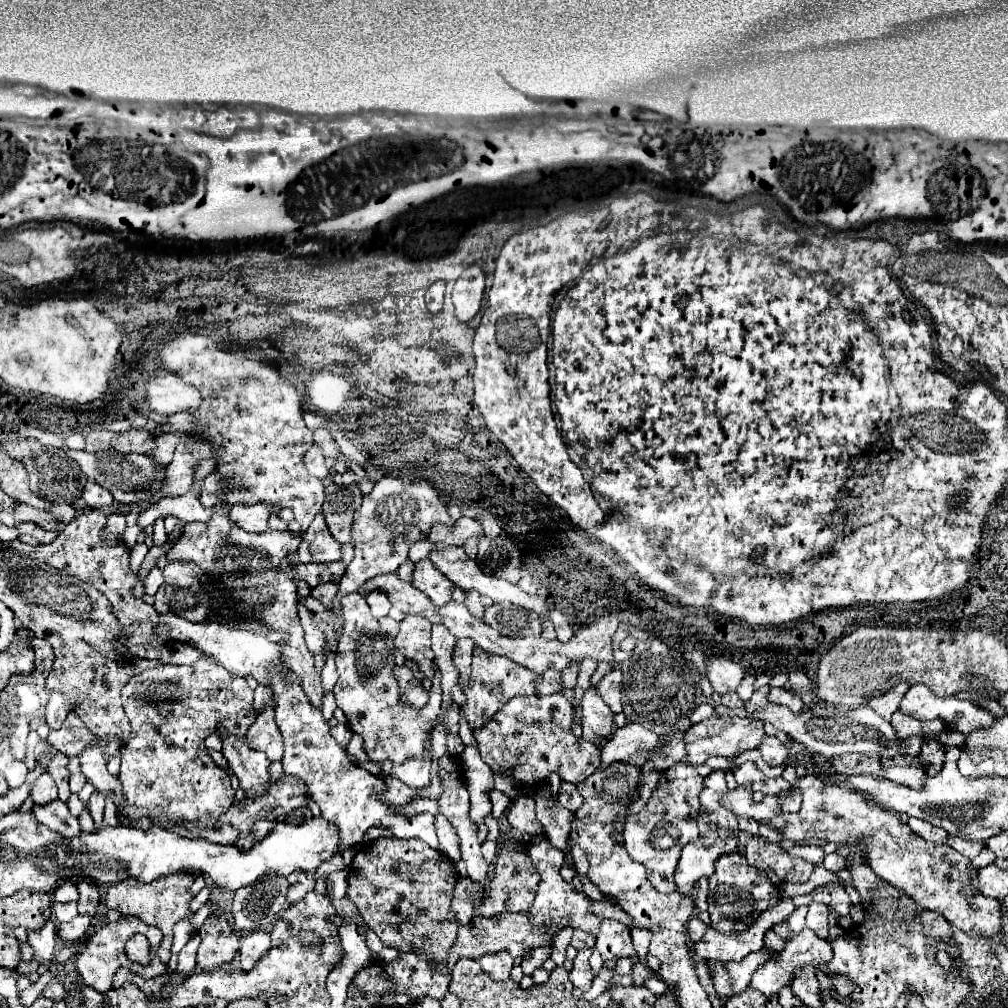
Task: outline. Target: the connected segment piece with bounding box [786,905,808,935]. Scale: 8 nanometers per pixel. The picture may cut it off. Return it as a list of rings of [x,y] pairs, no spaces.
[[[802,905],[802,907],[797,907],[796,911],[790,915],[790,919],[786,919],[786,925],[788,925],[788,929],[796,935],[802,927],[804,927],[804,917],[806,917],[806,911],[808,911],[808,907],[806,905]]]

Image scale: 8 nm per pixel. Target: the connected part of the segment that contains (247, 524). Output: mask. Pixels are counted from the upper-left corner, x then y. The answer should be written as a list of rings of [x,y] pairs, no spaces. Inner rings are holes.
[[[256,503],[250,507],[230,507],[230,519],[250,533],[266,531],[270,517],[270,507],[264,503]]]

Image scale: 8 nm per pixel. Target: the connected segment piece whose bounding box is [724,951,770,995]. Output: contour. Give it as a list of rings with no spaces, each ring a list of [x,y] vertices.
[[[762,951],[748,955],[748,959],[744,961],[728,961],[724,963],[728,975],[730,975],[730,983],[732,983],[732,995],[740,995],[742,991],[746,991],[746,987],[750,985],[750,977],[754,975],[754,971],[768,959],[770,955],[762,955]]]

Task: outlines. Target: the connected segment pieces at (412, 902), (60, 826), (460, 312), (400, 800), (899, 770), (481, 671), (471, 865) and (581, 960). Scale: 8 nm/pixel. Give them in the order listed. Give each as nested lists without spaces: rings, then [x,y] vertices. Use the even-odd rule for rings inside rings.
[[[380,837],[358,849],[350,871],[348,871],[348,897],[360,909],[366,925],[380,937],[388,947],[402,951],[404,947],[416,947],[416,951],[428,953],[436,961],[438,968],[447,972],[446,957],[448,947],[456,939],[456,913],[452,909],[440,911],[440,903],[452,903],[454,885],[458,881],[458,871],[450,859],[444,859],[436,849],[428,847],[420,839],[398,839],[398,837]]]
[[[56,799],[52,803],[46,803],[46,805],[34,805],[32,813],[36,815],[36,819],[42,825],[58,831],[64,837],[74,837],[74,835],[80,833],[78,819],[68,811],[66,803],[60,801],[60,799]]]
[[[478,265],[468,267],[460,279],[454,285],[452,301],[454,301],[454,313],[462,323],[468,323],[476,317],[476,313],[482,307],[482,297],[486,289],[486,277],[484,271]]]
[[[388,779],[388,803],[406,807],[416,793],[418,793],[416,789],[410,789],[408,785],[398,783],[398,779]]]
[[[901,766],[881,769],[881,776],[895,783],[909,786],[915,790],[920,790],[920,783],[922,783],[924,773],[922,773],[920,769],[911,768],[911,766]]]
[[[474,647],[472,657],[472,671],[466,687],[462,689],[466,695],[466,703],[462,705],[464,719],[468,721],[470,729],[484,727],[512,697],[516,695],[536,695],[536,681],[540,681],[540,675],[520,667],[518,663],[510,661],[508,657],[482,651],[480,647]]]
[[[444,755],[440,761],[438,761],[438,771],[440,771],[440,783],[442,783],[442,795],[438,799],[438,809],[440,813],[456,827],[458,831],[458,837],[460,837],[460,847],[462,847],[462,859],[466,861],[468,865],[468,877],[480,885],[486,883],[486,873],[488,873],[488,863],[484,861],[482,857],[482,851],[480,851],[480,843],[478,843],[478,827],[472,823],[470,819],[470,795],[466,791],[466,785],[464,785],[464,779],[462,779],[462,773],[458,769],[458,761],[452,757],[452,755]]]
[[[590,949],[578,951],[578,955],[574,959],[574,969],[570,973],[570,981],[574,983],[574,987],[578,987],[582,991],[588,991],[592,987],[592,979],[594,979],[588,959],[590,959]]]

